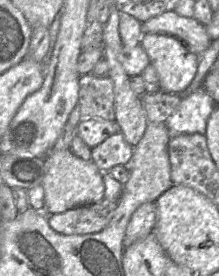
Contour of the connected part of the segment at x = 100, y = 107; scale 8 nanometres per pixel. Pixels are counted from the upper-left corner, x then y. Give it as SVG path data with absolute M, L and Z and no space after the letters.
M92 74L80 75L78 79L78 105L81 118L115 120L113 82Z

